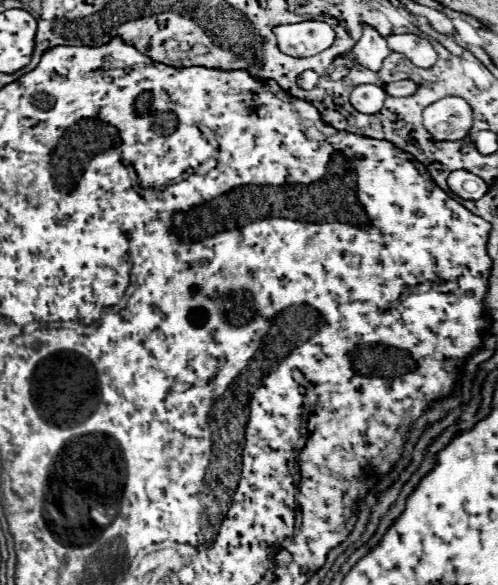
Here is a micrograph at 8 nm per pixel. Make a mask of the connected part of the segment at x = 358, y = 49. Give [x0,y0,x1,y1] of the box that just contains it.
[352,25,391,71]

